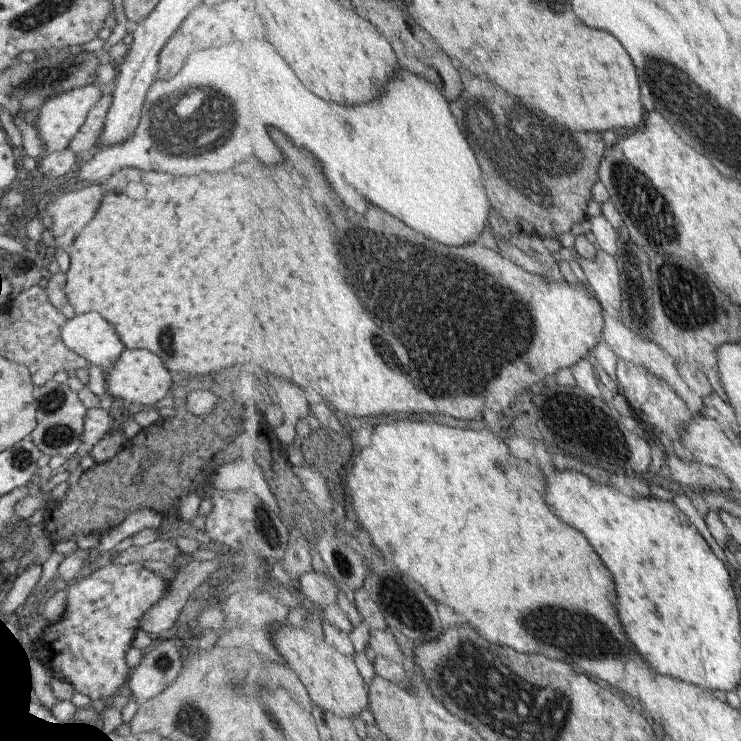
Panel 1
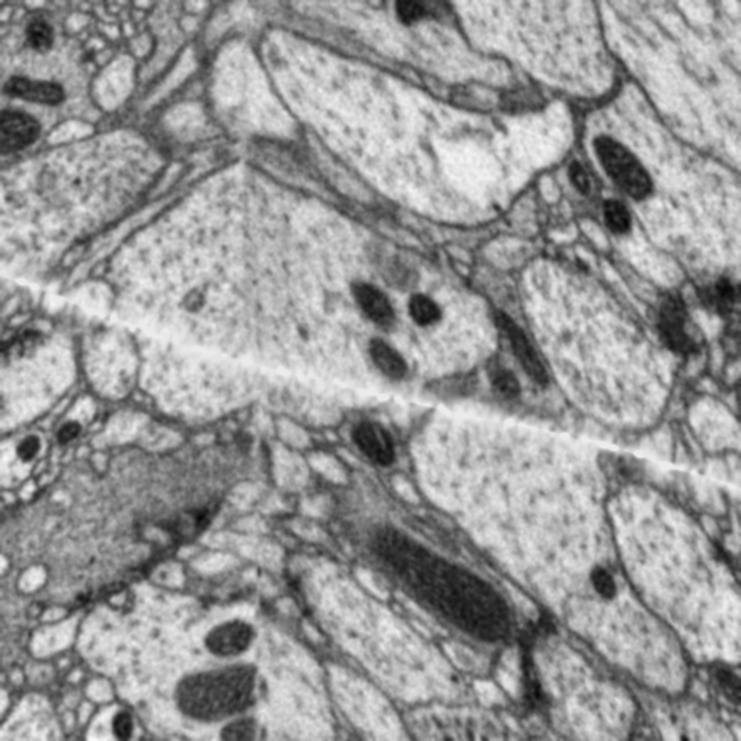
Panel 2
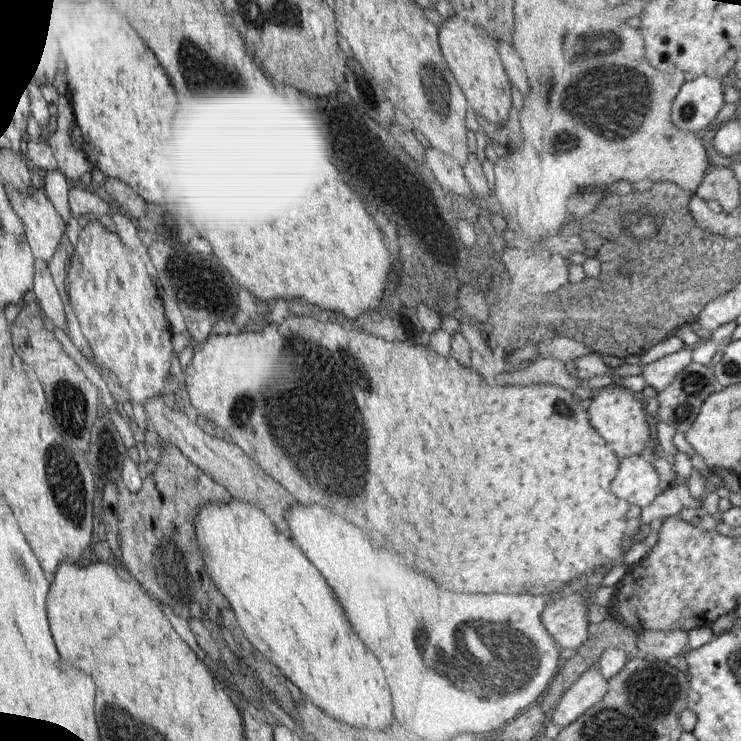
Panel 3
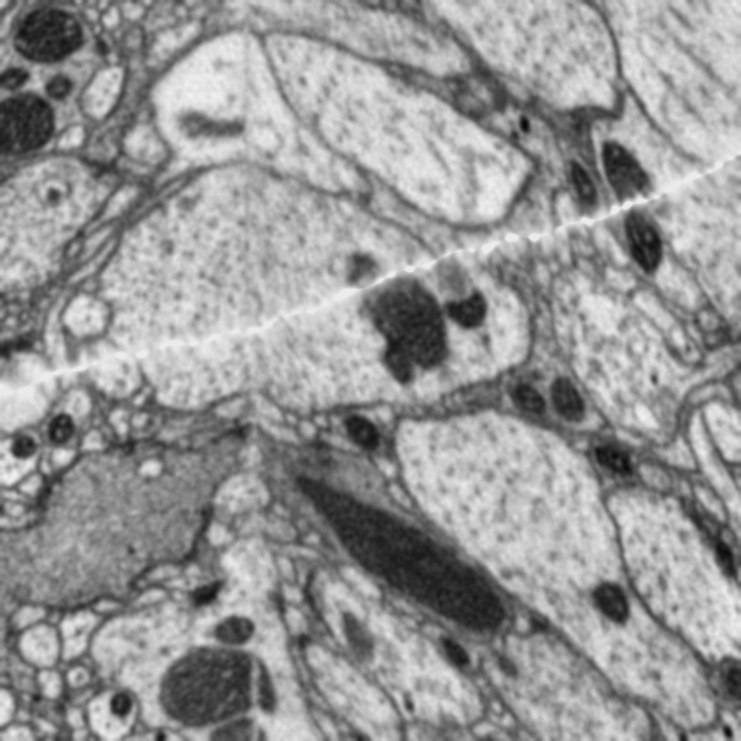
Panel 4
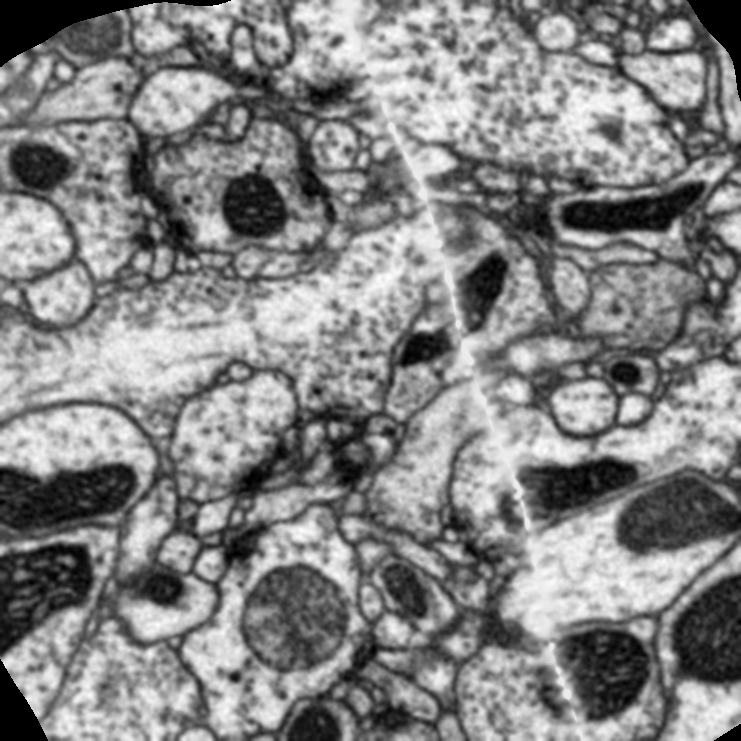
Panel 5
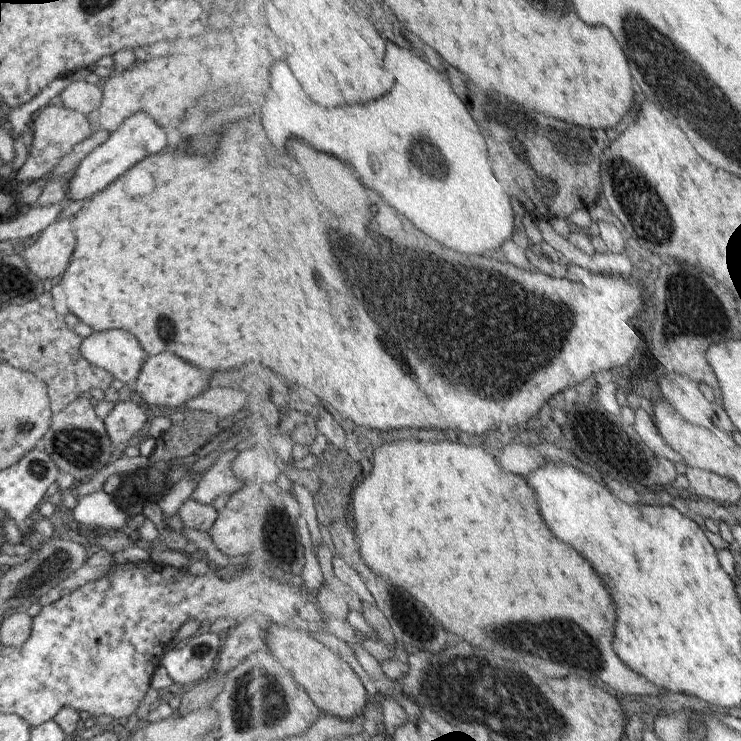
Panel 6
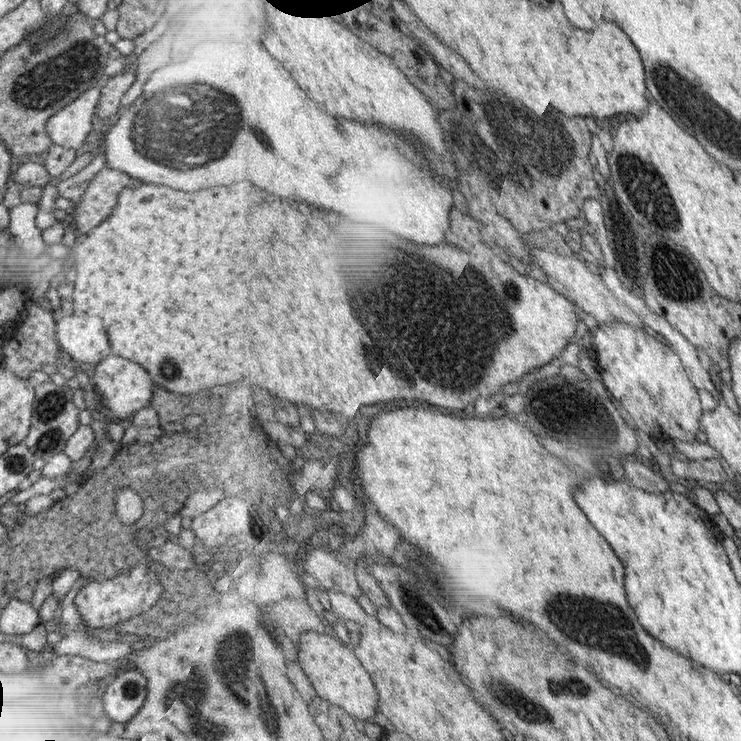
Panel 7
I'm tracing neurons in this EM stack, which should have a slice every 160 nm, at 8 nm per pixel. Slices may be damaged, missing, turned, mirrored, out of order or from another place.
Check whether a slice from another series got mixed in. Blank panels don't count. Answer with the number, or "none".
5

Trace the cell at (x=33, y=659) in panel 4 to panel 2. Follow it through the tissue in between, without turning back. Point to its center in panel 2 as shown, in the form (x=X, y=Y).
(x=47, y=642)

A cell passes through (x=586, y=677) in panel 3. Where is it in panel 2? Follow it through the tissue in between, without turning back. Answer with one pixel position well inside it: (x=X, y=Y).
(x=111, y=88)

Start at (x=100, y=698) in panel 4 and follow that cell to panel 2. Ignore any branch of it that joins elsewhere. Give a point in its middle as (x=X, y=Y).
(x=114, y=730)

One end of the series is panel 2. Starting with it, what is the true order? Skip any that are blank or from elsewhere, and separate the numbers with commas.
2, 4, 3, 7, 1, 6

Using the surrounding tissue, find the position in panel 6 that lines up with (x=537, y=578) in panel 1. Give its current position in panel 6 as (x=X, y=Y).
(x=544, y=586)

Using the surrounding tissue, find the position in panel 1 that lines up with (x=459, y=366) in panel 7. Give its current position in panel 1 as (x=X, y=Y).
(x=455, y=373)

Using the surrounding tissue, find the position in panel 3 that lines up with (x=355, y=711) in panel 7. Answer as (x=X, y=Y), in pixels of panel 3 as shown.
(x=468, y=37)

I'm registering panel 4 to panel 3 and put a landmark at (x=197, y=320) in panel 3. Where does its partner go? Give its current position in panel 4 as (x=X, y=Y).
(x=556, y=378)

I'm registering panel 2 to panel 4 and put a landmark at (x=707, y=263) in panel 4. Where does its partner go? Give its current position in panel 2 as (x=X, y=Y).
(x=695, y=263)

